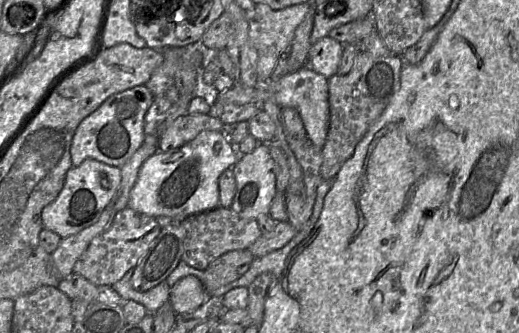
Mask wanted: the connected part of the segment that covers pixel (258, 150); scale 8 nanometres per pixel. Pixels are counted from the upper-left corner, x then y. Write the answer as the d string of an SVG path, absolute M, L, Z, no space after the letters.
M259 142L249 154L241 156L232 167L236 180L236 193L231 209L240 217L256 219L261 214L269 214L276 190L275 164L269 143Z

